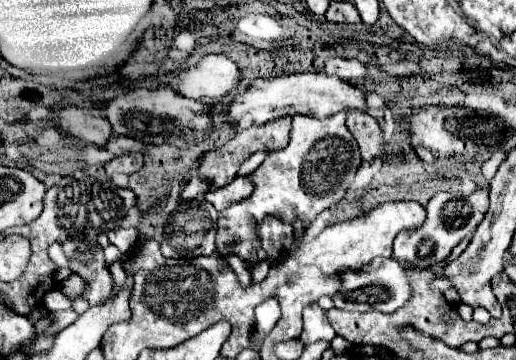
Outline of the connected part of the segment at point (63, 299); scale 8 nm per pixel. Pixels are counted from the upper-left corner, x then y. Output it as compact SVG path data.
M53 289L45 294L43 304L49 311L65 310L72 307L73 301L58 289Z

